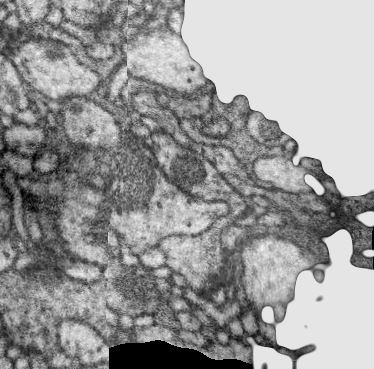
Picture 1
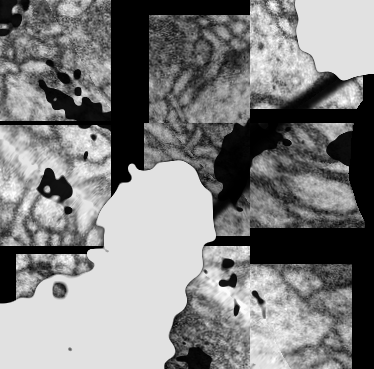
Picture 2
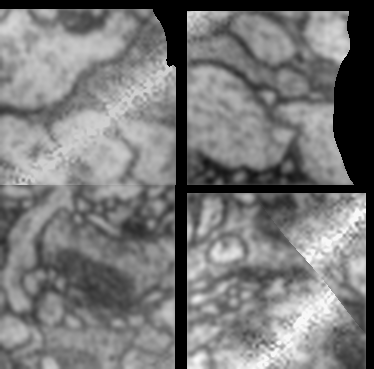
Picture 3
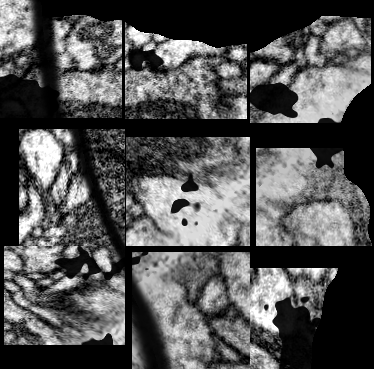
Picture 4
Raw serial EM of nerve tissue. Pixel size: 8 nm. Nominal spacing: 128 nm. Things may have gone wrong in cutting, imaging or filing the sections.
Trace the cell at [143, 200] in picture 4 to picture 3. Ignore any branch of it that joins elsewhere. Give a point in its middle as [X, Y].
[11, 139]

